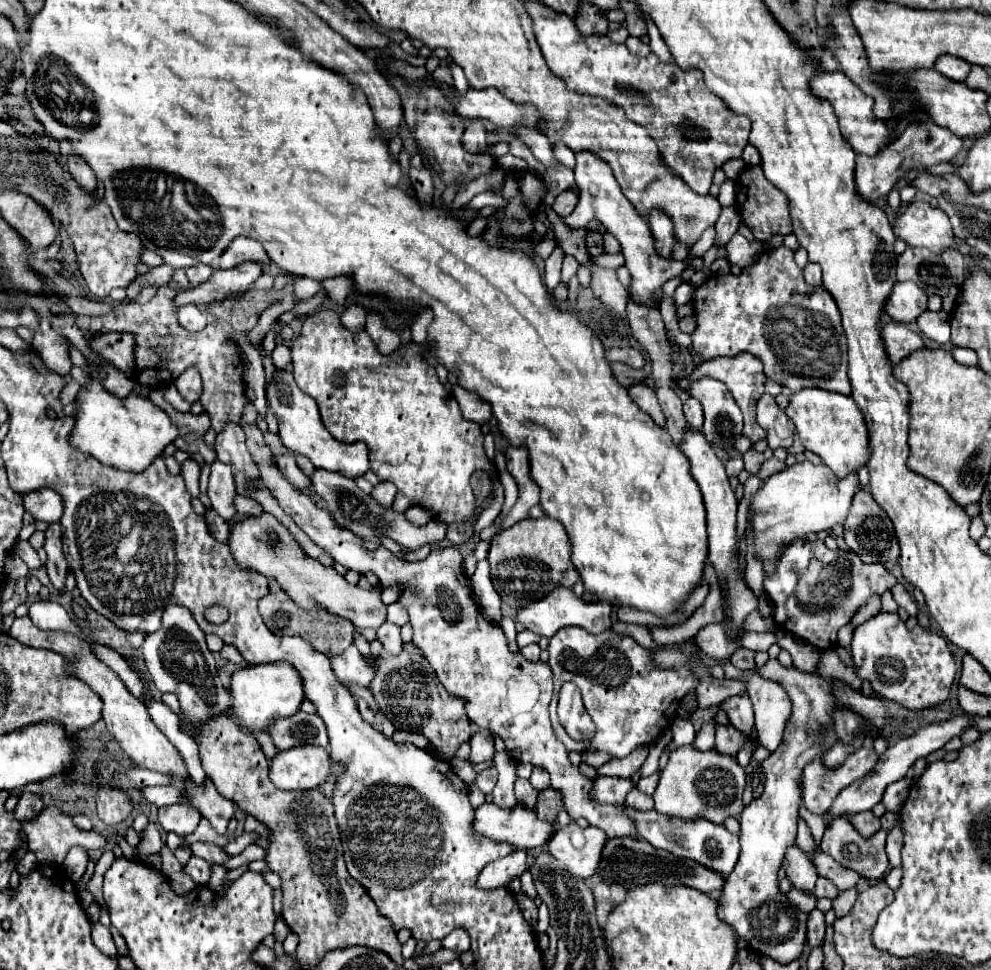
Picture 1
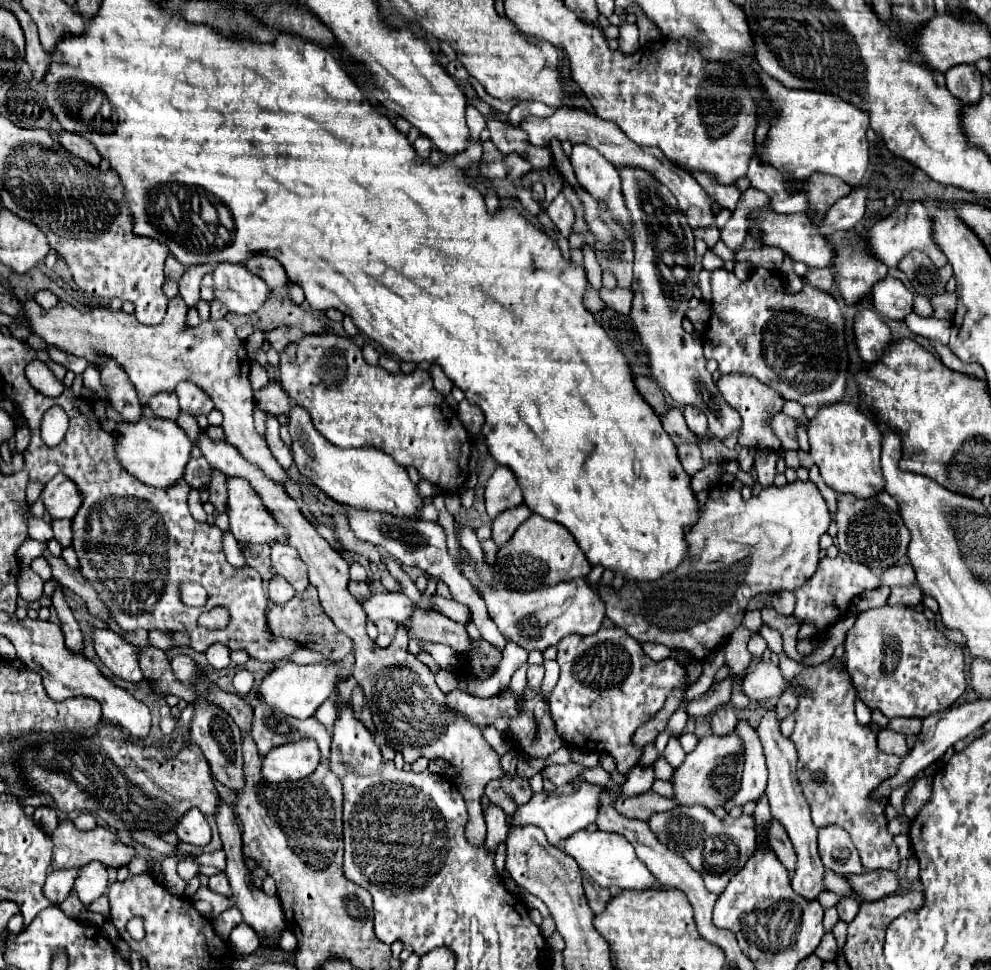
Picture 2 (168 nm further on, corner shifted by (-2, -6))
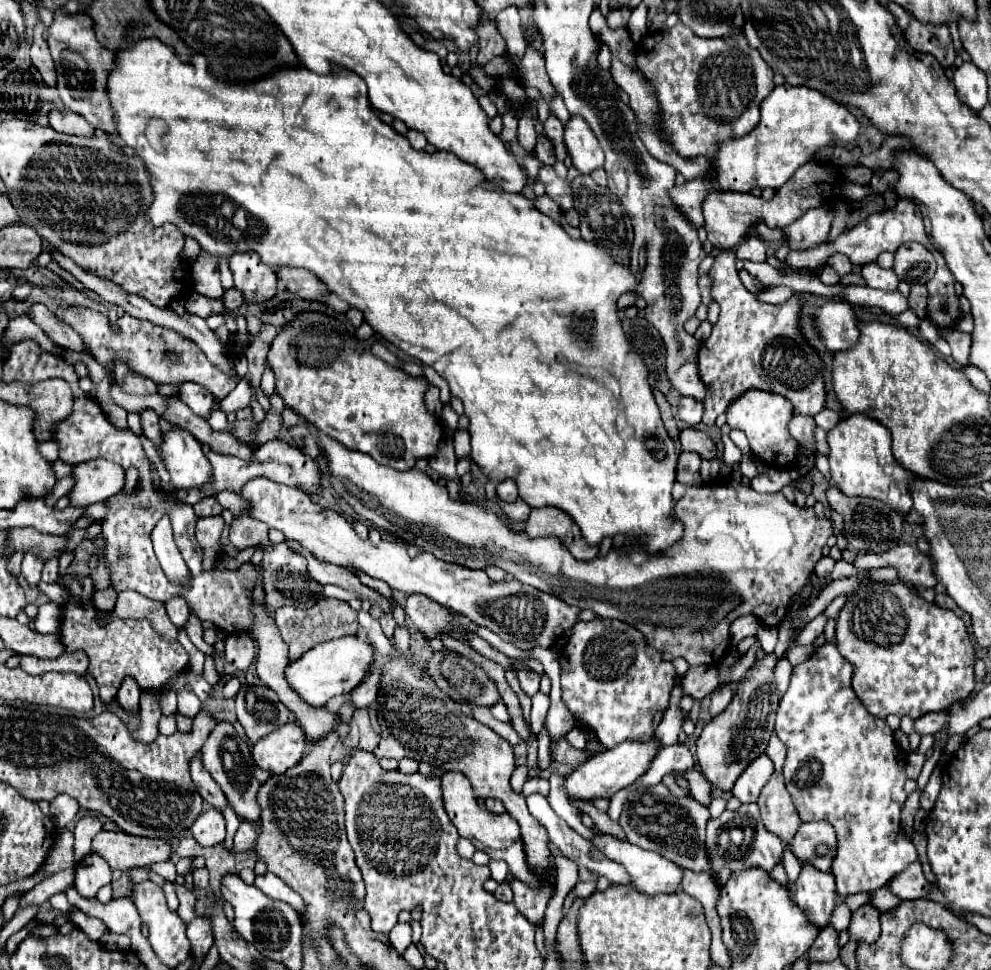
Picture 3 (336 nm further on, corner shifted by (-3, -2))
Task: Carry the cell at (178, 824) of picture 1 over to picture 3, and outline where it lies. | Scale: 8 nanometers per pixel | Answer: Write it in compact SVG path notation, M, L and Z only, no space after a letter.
M217 809L203 811L195 819L195 823L191 825L189 833L203 847L217 845L217 843L221 843L225 839L225 819L223 819L223 815Z

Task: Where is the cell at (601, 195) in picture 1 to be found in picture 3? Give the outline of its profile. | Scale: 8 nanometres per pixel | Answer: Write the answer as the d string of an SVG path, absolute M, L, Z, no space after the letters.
M571 115L571 121L565 127L565 145L571 155L573 167L579 173L593 173L595 169L603 169L605 165L603 149L597 137L593 137L593 131L589 129L589 125L581 121L581 117Z

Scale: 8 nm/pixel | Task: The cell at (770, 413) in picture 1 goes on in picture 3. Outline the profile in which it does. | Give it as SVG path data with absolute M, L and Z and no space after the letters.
M795 413L793 419L789 421L789 433L791 433L791 437L799 443L799 447L809 449L809 451L815 449L813 427L815 427L813 417L803 417L803 415L799 415L799 413Z

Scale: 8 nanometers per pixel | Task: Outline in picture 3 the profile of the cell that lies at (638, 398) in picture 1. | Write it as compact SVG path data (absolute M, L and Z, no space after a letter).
M683 429L679 433L679 445L683 451L695 451L703 455L703 459L713 459L717 453L717 447L711 441L711 437L707 437L699 429Z

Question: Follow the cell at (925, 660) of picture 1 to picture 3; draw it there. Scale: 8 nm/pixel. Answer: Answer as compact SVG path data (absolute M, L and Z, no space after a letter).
M893 581L893 583L871 583L867 587L861 587L847 603L845 607L841 609L841 615L837 619L837 637L835 637L835 643L837 643L837 649L841 651L841 655L853 665L853 689L857 693L857 697L861 699L861 703L865 705L865 709L875 715L875 717L887 717L887 715L897 715L897 717L903 717L903 715L909 715L911 719L919 719L921 715L925 713L931 713L931 711L943 711L945 705L951 705L953 701L961 701L965 697L971 695L973 687L975 687L975 673L973 673L973 665L975 665L975 649L973 649L973 643L967 635L967 629L965 629L965 623L953 613L953 611L947 611L947 609L941 609L937 607L935 603L925 603L917 593L911 593L909 587L903 583L903 581Z

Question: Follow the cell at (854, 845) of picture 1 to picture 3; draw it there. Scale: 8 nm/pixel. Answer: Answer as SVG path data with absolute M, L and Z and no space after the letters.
M827 821L803 823L789 849L799 861L809 861L813 867L831 873L831 865L837 855L835 829Z

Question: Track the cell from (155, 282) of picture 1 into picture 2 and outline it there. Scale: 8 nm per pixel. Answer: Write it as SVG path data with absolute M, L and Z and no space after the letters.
M195 265L188 267L186 273L180 279L180 297L184 299L184 303L188 307L196 307L200 297L198 297L198 285L202 281L202 277L206 274L211 274L213 268L211 265Z

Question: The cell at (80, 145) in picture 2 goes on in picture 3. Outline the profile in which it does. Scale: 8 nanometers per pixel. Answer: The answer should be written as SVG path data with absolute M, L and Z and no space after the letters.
M53 109L49 113L49 125L65 135L81 135L81 137L93 137L95 129L89 125L81 115L73 113L71 109Z

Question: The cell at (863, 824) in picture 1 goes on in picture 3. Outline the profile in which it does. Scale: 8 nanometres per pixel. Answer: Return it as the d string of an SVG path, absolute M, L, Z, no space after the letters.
M835 643L817 647L807 661L793 667L791 685L779 703L775 721L775 735L787 747L787 761L783 769L785 787L801 821L823 819L837 831L839 849L831 873L835 875L837 893L841 897L861 891L875 891L887 885L897 873L917 859L917 851L899 823L899 813L907 799L903 791L907 781L905 753L895 743L893 731L885 725L885 721L873 717L861 705L851 687L851 673L853 669L849 661L841 657Z

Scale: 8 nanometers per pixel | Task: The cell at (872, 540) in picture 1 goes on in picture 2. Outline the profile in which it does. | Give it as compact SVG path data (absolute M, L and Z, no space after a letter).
M838 495L838 509L834 515L838 525L838 549L848 553L852 561L868 565L874 573L882 573L906 555L910 533L902 517L876 499L856 499L854 495Z

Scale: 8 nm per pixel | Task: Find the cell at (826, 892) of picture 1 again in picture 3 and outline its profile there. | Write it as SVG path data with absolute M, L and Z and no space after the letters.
M861 905L851 915L849 923L849 939L857 943L873 943L877 941L881 929L879 929L879 911L871 905Z

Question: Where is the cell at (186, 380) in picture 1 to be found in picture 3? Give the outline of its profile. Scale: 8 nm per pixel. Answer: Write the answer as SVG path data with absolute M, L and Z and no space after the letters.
M183 383L177 389L177 397L199 417L209 417L211 409L215 405L213 395L209 391L205 391L201 385L195 385L195 383Z

